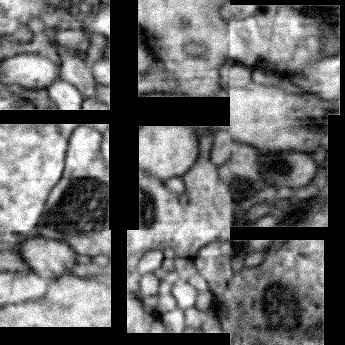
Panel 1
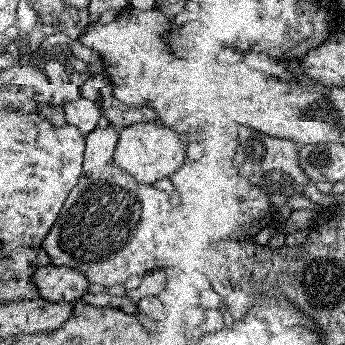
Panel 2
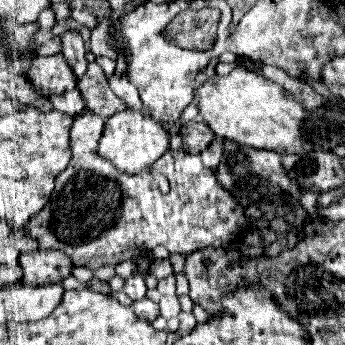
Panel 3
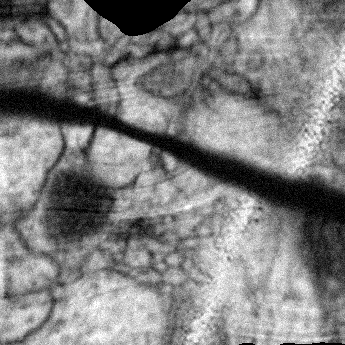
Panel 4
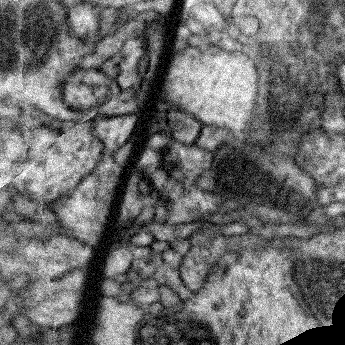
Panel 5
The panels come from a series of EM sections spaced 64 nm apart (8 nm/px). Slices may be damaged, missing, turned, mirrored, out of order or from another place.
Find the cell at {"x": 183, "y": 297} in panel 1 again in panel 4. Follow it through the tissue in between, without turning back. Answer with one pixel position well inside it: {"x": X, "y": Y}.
{"x": 172, "y": 275}

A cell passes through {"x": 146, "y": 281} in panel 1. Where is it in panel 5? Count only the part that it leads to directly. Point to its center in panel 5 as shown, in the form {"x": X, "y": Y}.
{"x": 116, "y": 262}

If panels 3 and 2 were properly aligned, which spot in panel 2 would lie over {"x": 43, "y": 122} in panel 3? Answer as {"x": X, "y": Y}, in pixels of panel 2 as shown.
{"x": 54, "y": 134}

